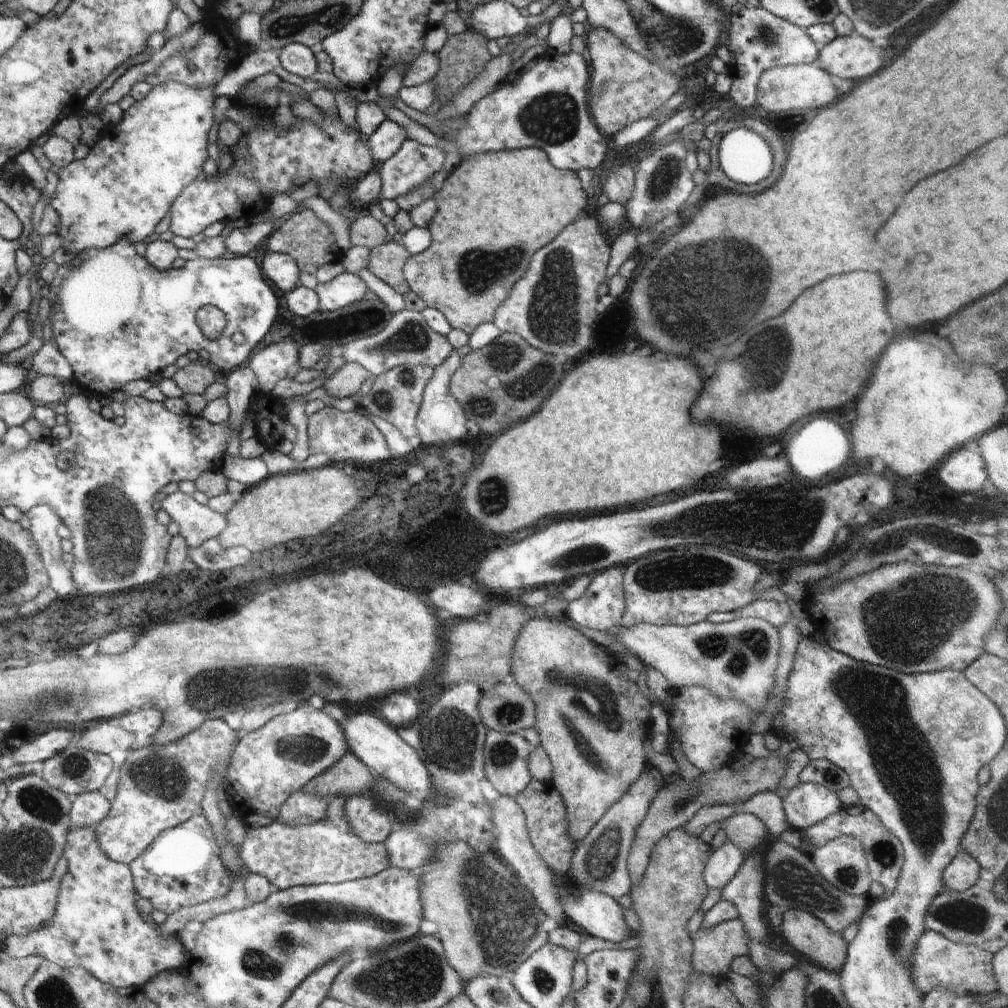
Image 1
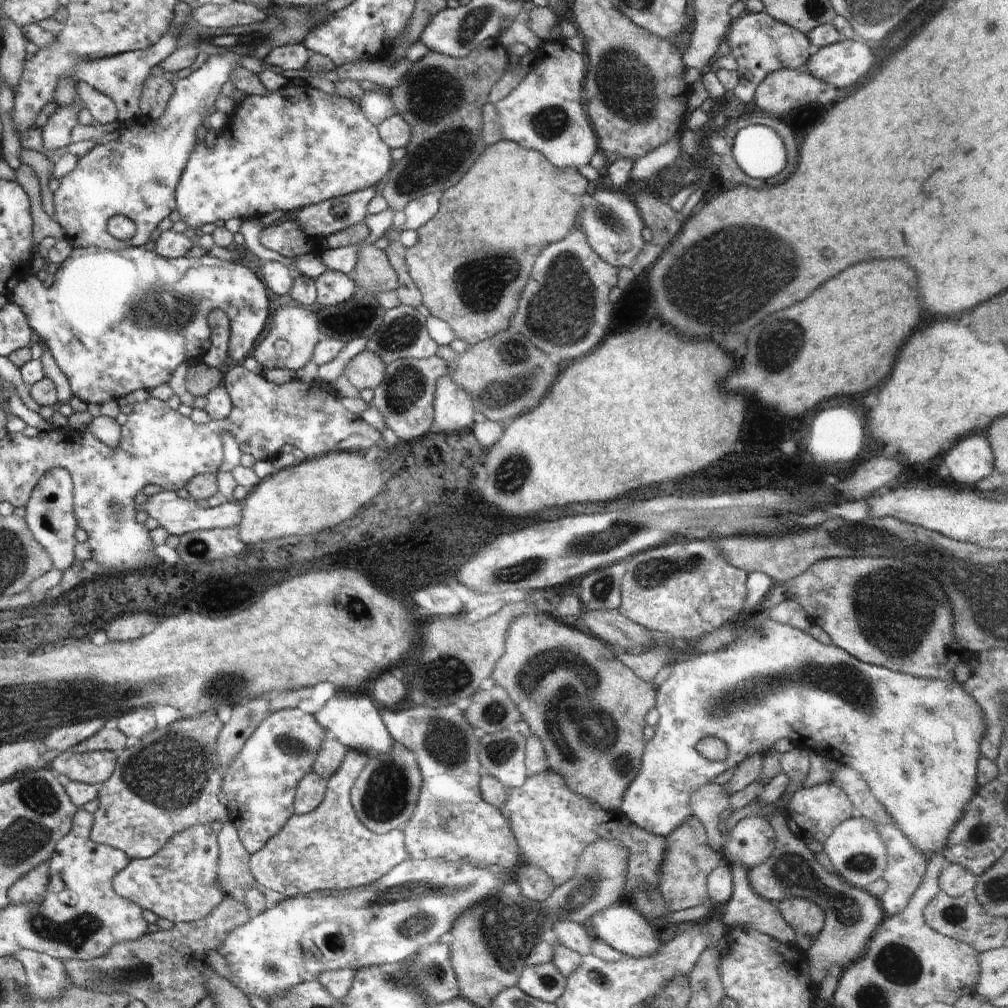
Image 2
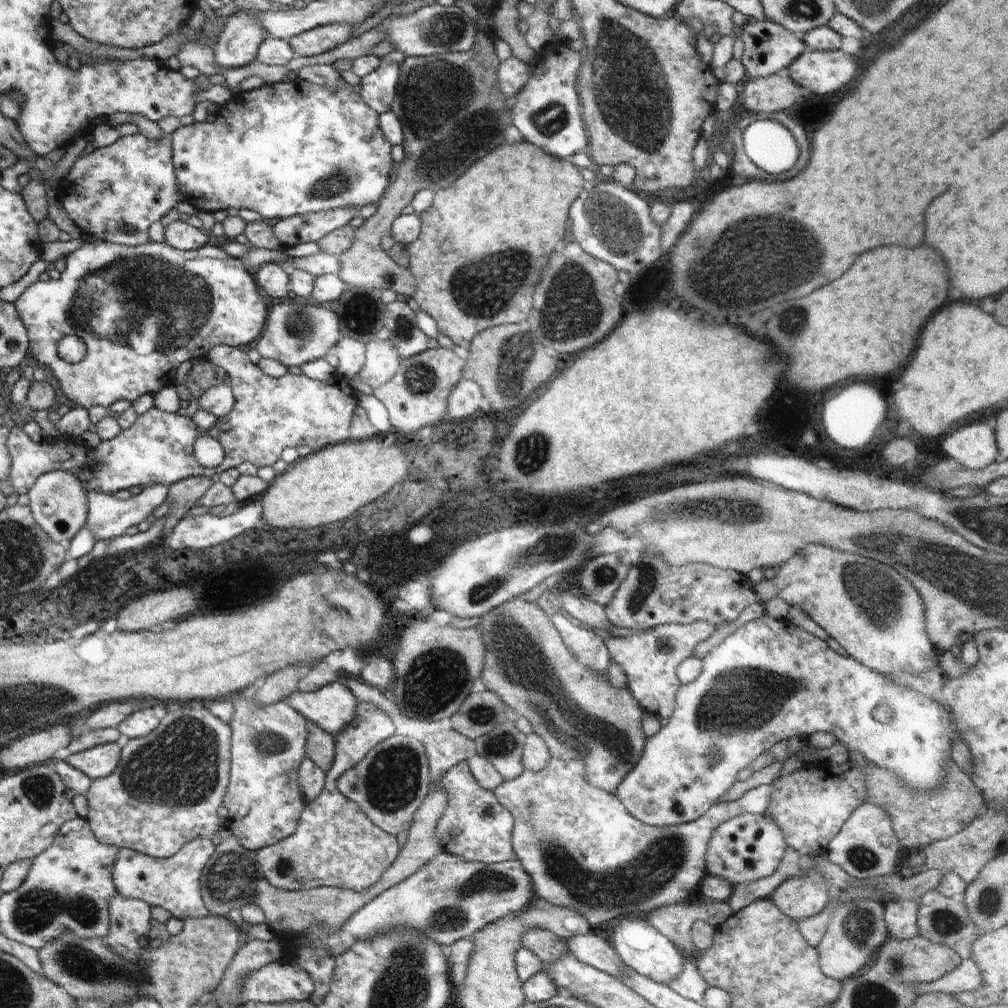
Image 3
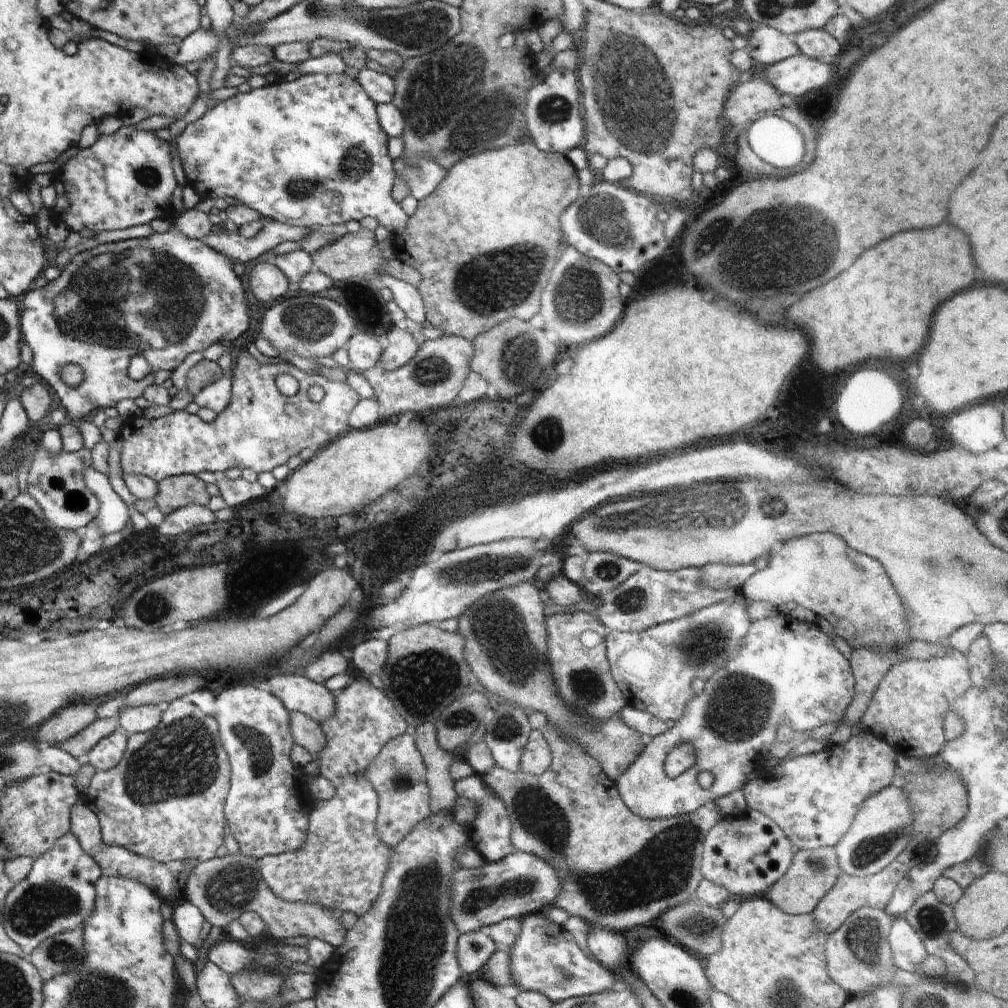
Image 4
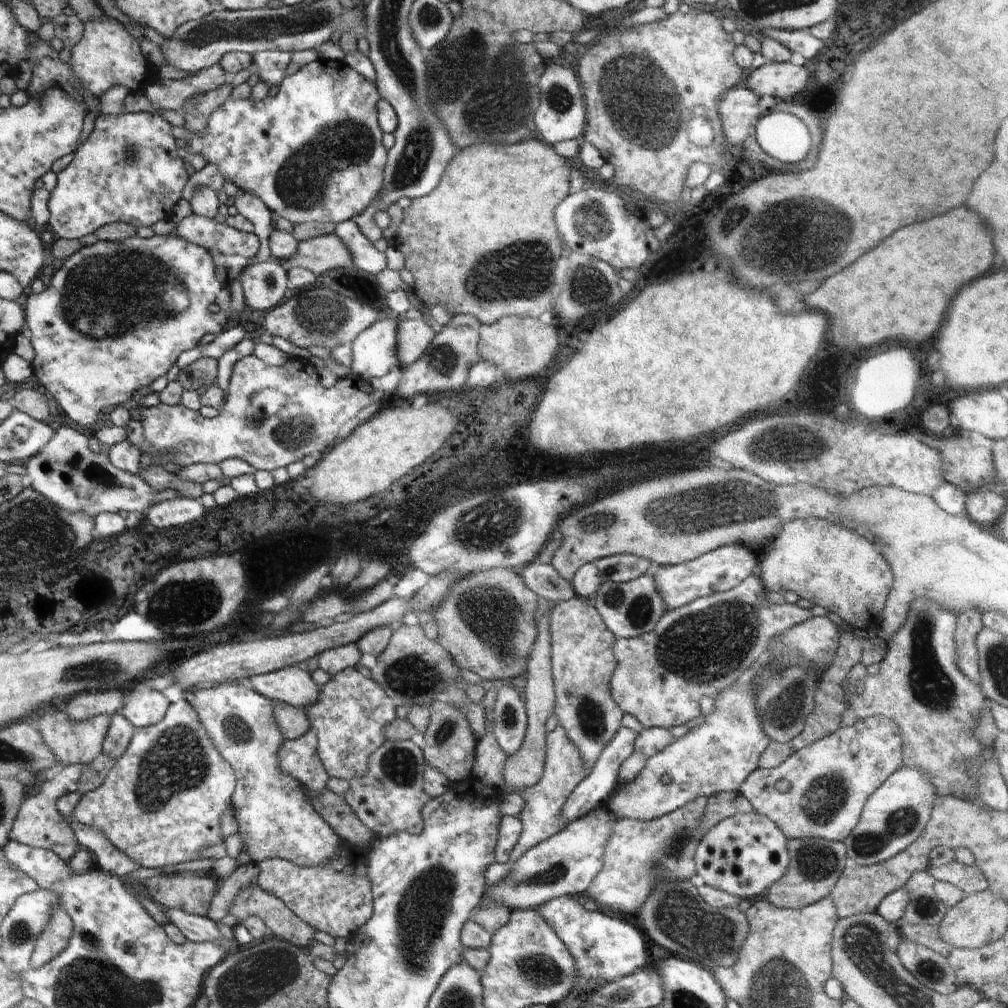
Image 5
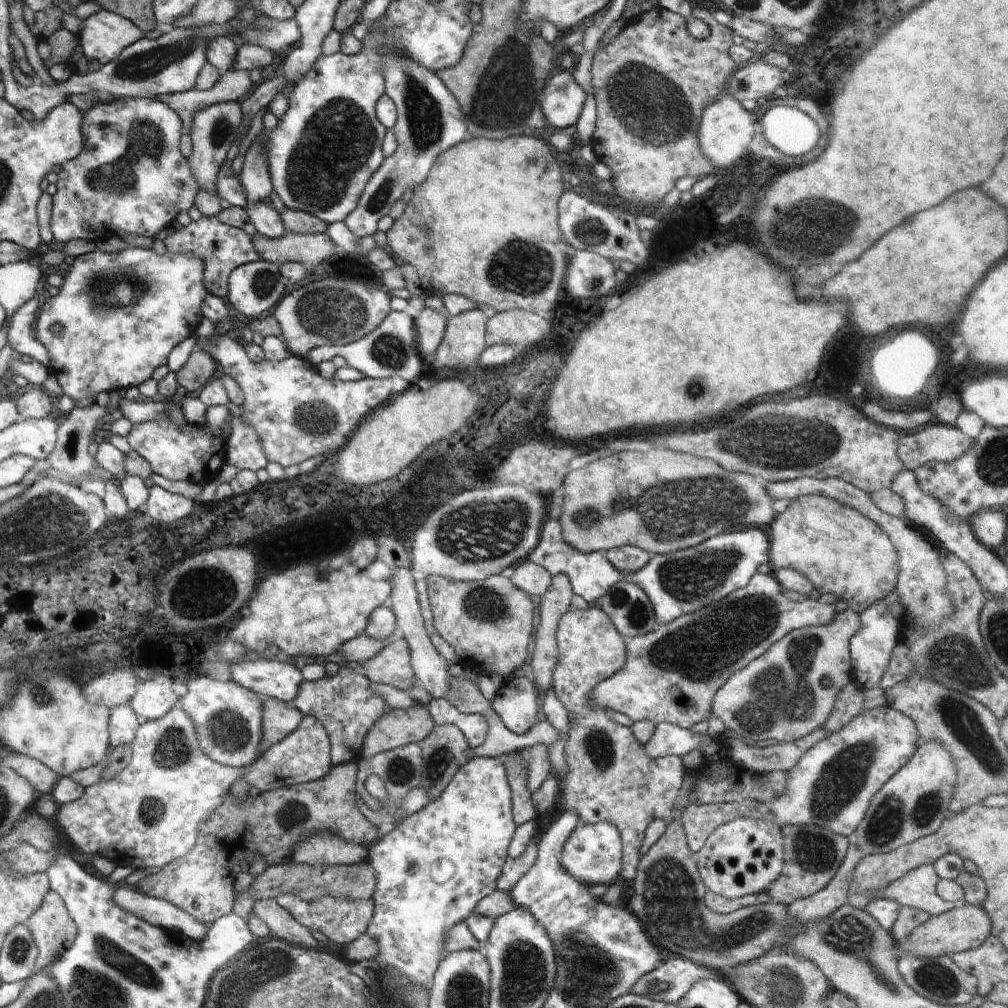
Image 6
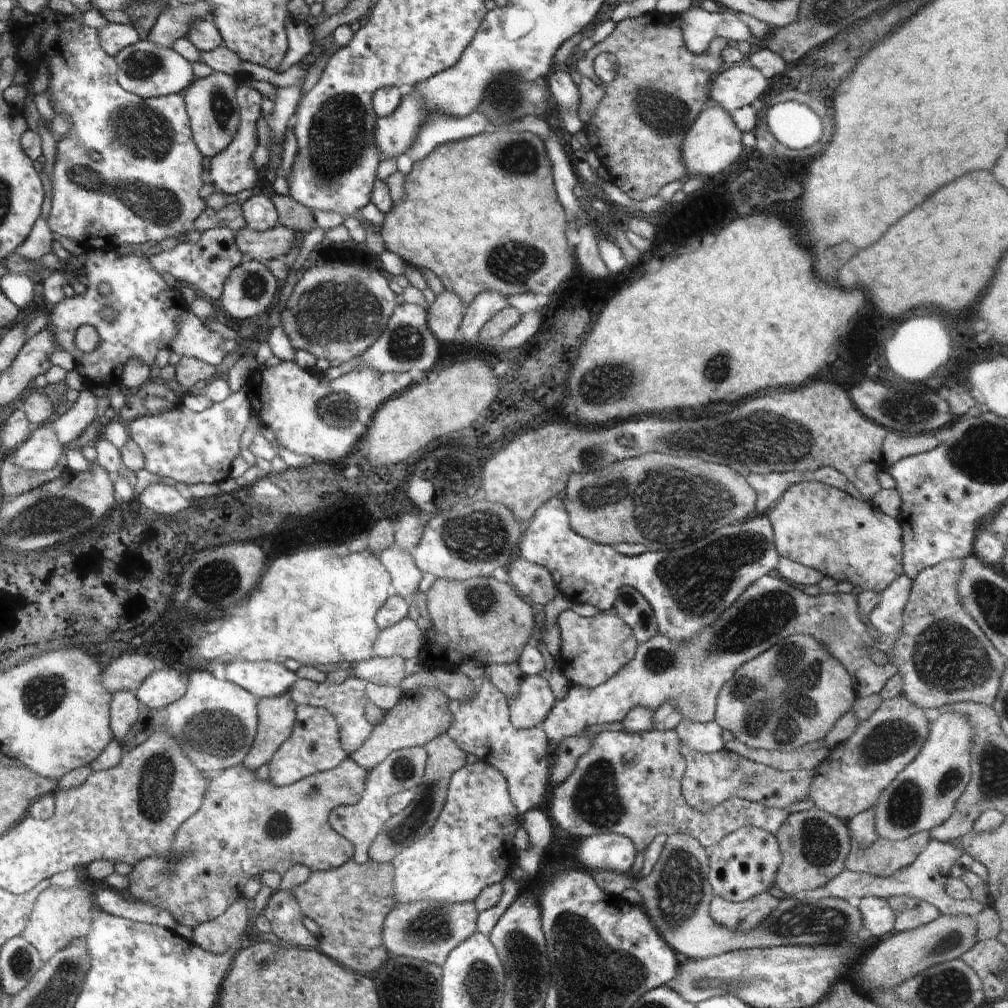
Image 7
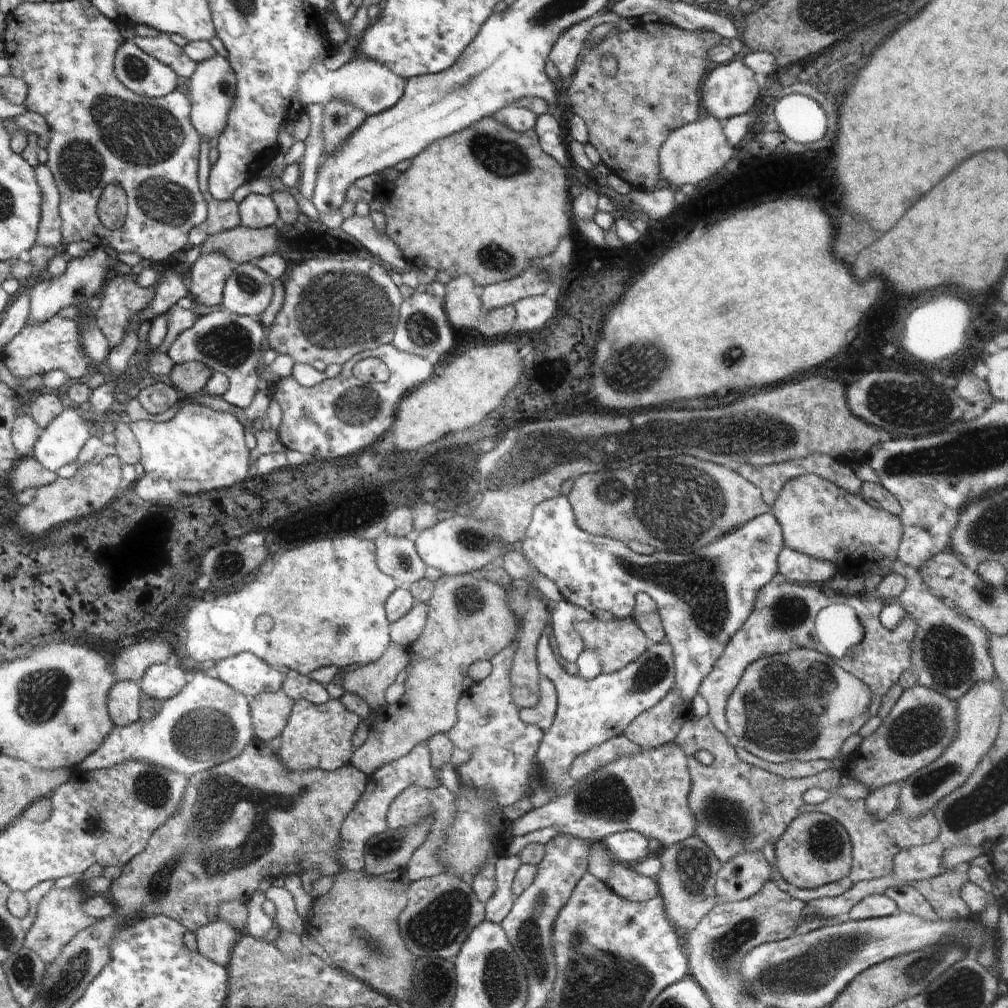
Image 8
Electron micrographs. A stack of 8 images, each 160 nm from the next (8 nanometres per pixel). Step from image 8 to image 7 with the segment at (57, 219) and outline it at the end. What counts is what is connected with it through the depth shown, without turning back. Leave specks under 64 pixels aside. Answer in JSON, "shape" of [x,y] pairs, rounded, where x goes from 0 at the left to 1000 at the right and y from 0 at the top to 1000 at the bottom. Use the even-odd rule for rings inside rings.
{"shape":[[[38,215],[38,220],[34,221],[30,232],[26,238],[15,248],[20,254],[28,258],[35,259],[42,256],[45,252],[52,250],[54,233],[50,228],[47,216]]]}

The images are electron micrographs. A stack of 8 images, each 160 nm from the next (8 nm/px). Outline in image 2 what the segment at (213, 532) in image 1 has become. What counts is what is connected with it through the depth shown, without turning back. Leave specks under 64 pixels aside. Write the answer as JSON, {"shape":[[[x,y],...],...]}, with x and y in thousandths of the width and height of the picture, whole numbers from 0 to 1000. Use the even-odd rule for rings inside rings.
{"shape":[[[164,485],[148,492],[145,498],[138,502],[138,505],[145,508],[149,514],[153,514],[155,518],[158,518],[158,522],[163,524],[168,531],[175,530],[175,532],[181,532],[196,525],[217,525],[237,521],[240,514],[241,501],[236,498],[228,498],[215,503],[200,505],[190,494],[182,495],[174,487],[166,487]]]}

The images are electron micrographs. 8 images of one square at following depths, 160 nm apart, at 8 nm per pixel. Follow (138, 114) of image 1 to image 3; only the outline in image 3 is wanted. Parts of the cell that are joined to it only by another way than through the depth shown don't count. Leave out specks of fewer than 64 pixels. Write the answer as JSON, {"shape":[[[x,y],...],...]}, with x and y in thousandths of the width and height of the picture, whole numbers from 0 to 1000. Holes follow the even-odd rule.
{"shape":[[[236,11],[223,18],[222,23],[222,29],[211,47],[215,63],[221,66],[240,66],[250,63],[256,56],[257,47],[261,44],[262,35],[264,35],[262,32],[265,32],[257,18],[250,11]],[[141,132],[119,136],[115,141],[104,146],[81,152],[73,161],[64,178],[69,179],[62,194],[62,206],[65,208],[71,220],[80,226],[83,234],[95,233],[101,239],[134,245],[147,238],[147,226],[151,220],[159,218],[175,202],[174,165],[171,165],[172,147],[165,137],[163,140],[152,140]]]}

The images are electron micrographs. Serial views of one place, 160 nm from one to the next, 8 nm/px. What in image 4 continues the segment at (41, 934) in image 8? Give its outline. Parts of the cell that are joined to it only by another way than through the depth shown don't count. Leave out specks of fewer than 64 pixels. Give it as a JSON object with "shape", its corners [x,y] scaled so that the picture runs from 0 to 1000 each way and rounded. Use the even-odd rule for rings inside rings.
{"shape":[[[80,921],[44,933],[28,952],[36,960],[44,974],[73,964],[83,954],[83,927]]]}

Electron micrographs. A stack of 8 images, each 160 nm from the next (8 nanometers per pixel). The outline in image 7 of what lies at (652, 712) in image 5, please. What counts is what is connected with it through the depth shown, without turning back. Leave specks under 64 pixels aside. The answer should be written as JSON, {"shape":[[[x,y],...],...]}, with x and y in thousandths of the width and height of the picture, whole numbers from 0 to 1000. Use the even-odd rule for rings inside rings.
{"shape":[[[895,569],[893,570],[883,581],[880,581],[874,589],[868,592],[869,597],[869,603],[864,605],[864,608],[861,609],[859,615],[857,615],[854,612],[854,605],[852,604],[852,595],[851,592],[845,588],[826,588],[826,589],[819,589],[819,588],[813,588],[813,590],[806,591],[806,590],[800,590],[795,583],[792,581],[784,579],[781,575],[776,575],[776,573],[771,573],[770,571],[763,571],[758,570],[757,572],[754,572],[750,577],[747,577],[742,583],[730,594],[730,597],[724,601],[724,603],[721,603],[710,615],[707,620],[704,620],[703,622],[698,622],[695,626],[693,626],[690,630],[688,630],[686,634],[678,637],[673,637],[670,635],[667,635],[666,633],[663,633],[662,631],[655,630],[654,628],[651,628],[645,635],[642,635],[641,637],[638,637],[637,639],[633,639],[632,646],[630,647],[630,650],[627,652],[627,655],[625,657],[622,657],[609,671],[606,671],[601,677],[598,677],[596,680],[593,680],[592,682],[575,682],[575,681],[564,681],[563,687],[557,692],[552,694],[550,697],[550,700],[548,701],[548,704],[544,707],[544,710],[539,714],[538,720],[540,723],[540,726],[542,727],[542,730],[545,734],[545,740],[546,743],[552,744],[552,741],[554,741],[557,736],[563,731],[577,731],[576,729],[580,725],[582,721],[586,721],[587,719],[604,719],[605,717],[610,716],[617,716],[619,714],[619,711],[623,708],[623,705],[627,704],[629,701],[641,701],[644,703],[651,704],[656,698],[659,697],[665,697],[664,694],[668,694],[667,697],[671,697],[672,703],[676,706],[676,709],[679,713],[683,713],[686,715],[695,716],[695,717],[701,717],[706,716],[710,712],[710,699],[711,699],[711,692],[714,687],[714,684],[716,681],[718,681],[718,678],[725,674],[728,671],[728,668],[730,665],[732,665],[733,661],[736,661],[740,656],[746,655],[747,653],[750,653],[753,649],[756,649],[758,646],[761,646],[767,639],[770,639],[773,634],[780,633],[781,631],[790,629],[790,628],[799,628],[800,630],[806,630],[810,635],[814,635],[816,632],[816,615],[821,610],[829,610],[830,612],[836,613],[842,620],[842,627],[831,636],[826,636],[825,638],[821,639],[821,643],[828,648],[827,653],[832,656],[832,658],[841,666],[841,669],[845,672],[846,679],[848,682],[848,688],[851,691],[859,692],[868,688],[871,688],[875,683],[877,683],[877,680],[880,678],[880,675],[885,673],[889,668],[892,667],[890,659],[886,657],[879,657],[879,659],[871,660],[868,659],[865,656],[865,653],[863,652],[863,646],[864,645],[873,645],[873,647],[876,647],[877,649],[884,649],[886,645],[888,644],[888,638],[893,636],[894,631],[894,623],[896,620],[896,605],[899,601],[899,598],[902,594],[902,588],[903,588],[903,581],[904,576],[902,573]],[[861,623],[869,623],[873,629],[875,629],[875,635],[867,635],[865,631],[863,631],[863,627],[861,627]]]}

